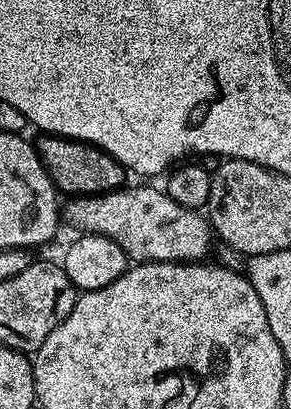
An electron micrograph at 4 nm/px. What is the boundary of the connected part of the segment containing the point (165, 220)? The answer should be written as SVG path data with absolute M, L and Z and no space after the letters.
M135 186L132 190L120 188L112 190L110 194L96 194L94 196L75 196L66 203L65 214L71 217L73 225L79 232L100 234L113 240L126 252L132 263L144 262L201 262L213 250L213 231L210 222L200 211L185 208L185 204L177 204L168 196L166 189L155 186Z

